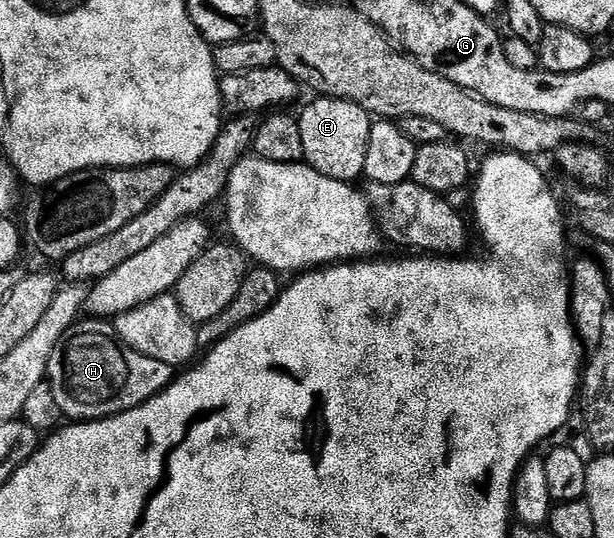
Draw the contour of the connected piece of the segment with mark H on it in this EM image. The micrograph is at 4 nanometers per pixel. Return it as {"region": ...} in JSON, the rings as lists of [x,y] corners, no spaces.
{"region":[[[80,319],[53,347],[46,384],[57,399],[57,407],[64,418],[75,423],[101,421],[118,413],[144,405],[169,387],[177,376],[176,366],[149,359],[141,351],[133,351],[115,333],[115,326],[107,319]]]}

